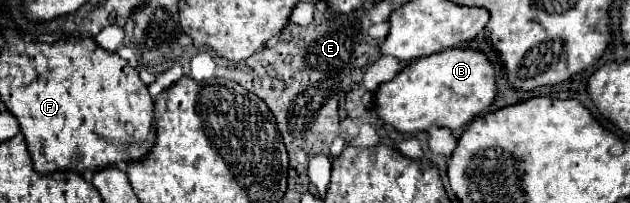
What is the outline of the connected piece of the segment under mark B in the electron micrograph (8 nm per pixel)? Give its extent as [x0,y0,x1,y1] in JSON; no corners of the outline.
[374,49,496,133]

